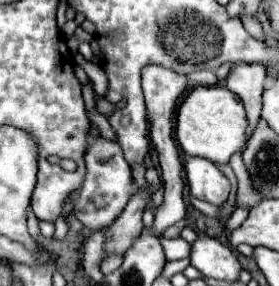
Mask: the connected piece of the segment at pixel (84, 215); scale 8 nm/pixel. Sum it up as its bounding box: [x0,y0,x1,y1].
[73,126,135,230]

